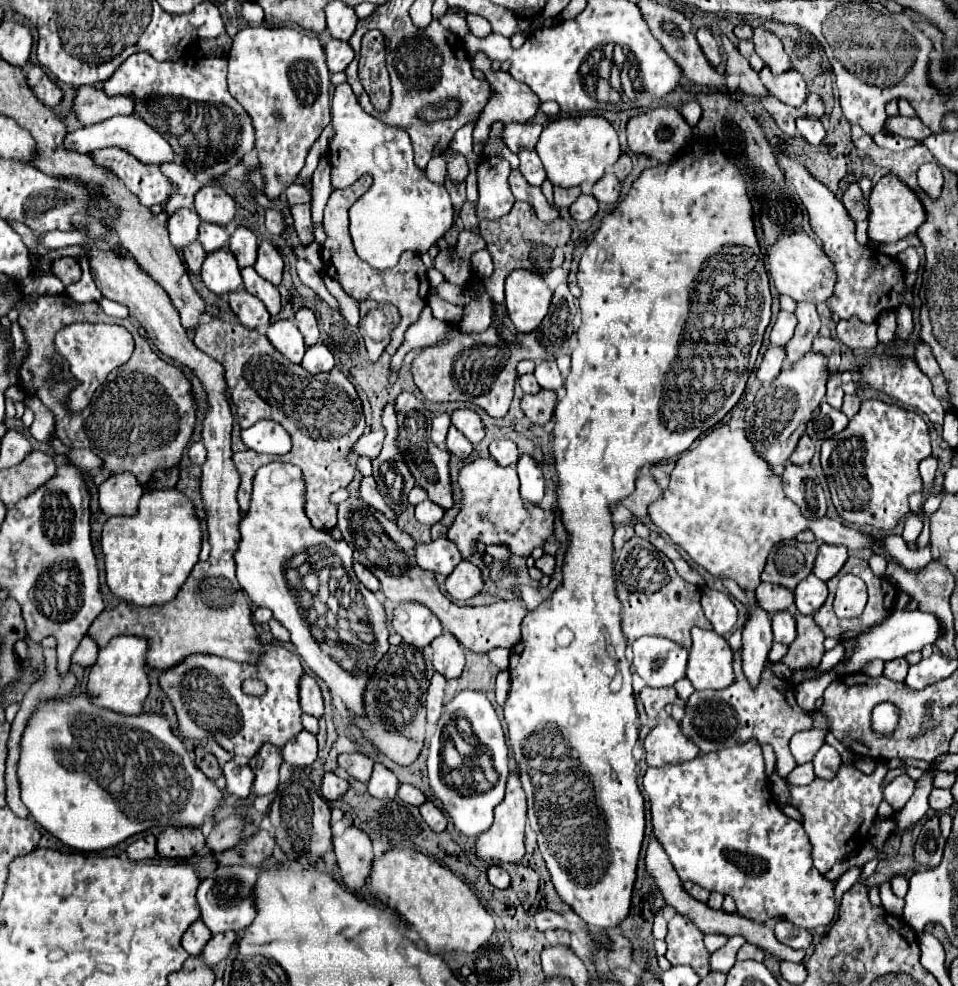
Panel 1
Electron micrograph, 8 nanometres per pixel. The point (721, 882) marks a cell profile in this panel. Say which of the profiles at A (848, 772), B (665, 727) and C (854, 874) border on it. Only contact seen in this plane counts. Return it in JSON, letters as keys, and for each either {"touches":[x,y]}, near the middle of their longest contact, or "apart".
{"A":{"touches":[810,849]},"B":{"touches":[675,763]},"C":{"touches":[834,896]}}

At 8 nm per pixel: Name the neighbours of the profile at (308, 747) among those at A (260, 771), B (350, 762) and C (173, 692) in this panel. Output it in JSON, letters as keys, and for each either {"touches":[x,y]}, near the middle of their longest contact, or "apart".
{"A":{"touches":[282,757]},"B":"apart","C":{"touches":[290,738]}}

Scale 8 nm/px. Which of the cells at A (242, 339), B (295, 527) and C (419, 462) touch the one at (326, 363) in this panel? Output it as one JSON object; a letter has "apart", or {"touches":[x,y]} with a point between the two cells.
{"A":{"touches":[315,373]},"B":"apart","C":"apart"}

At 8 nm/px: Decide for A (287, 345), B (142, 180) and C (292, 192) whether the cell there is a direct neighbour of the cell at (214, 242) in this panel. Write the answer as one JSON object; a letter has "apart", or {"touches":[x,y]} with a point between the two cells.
{"A":"apart","B":"apart","C":"apart"}

